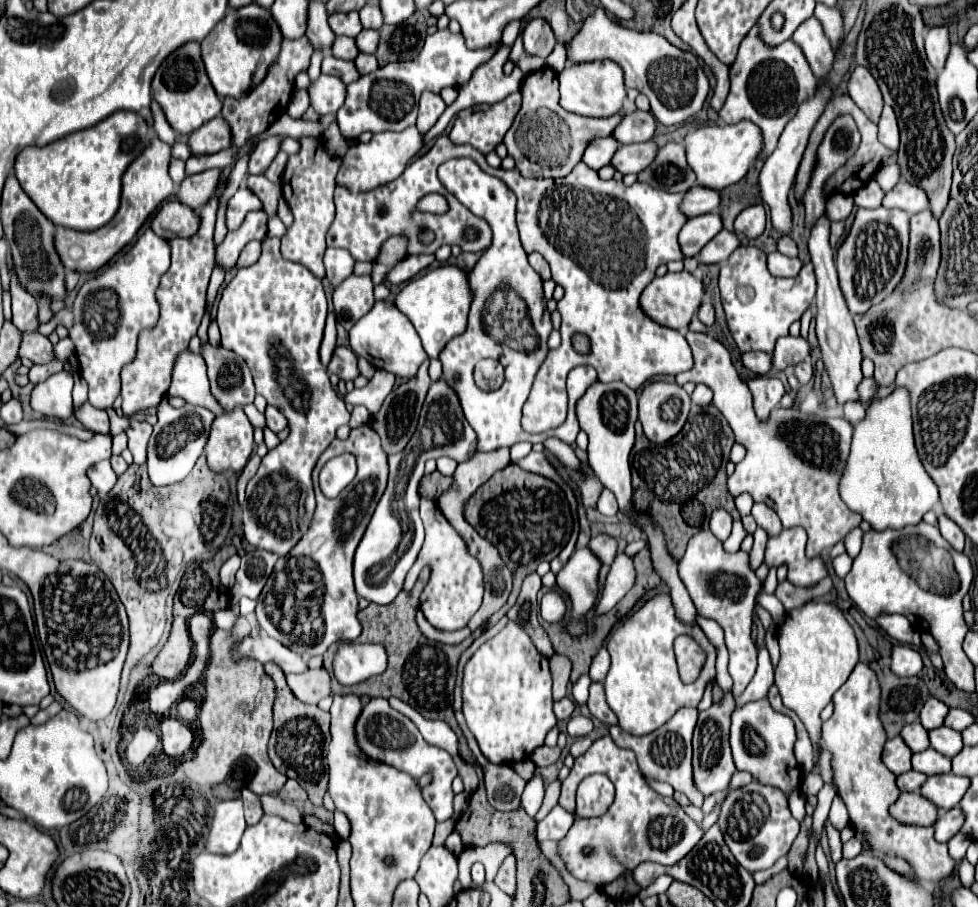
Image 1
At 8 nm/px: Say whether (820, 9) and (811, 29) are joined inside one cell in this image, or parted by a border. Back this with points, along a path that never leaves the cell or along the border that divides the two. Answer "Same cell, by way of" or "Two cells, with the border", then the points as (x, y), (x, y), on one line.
Two cells, with the border (813, 16), (823, 25), (823, 30), (836, 52)

